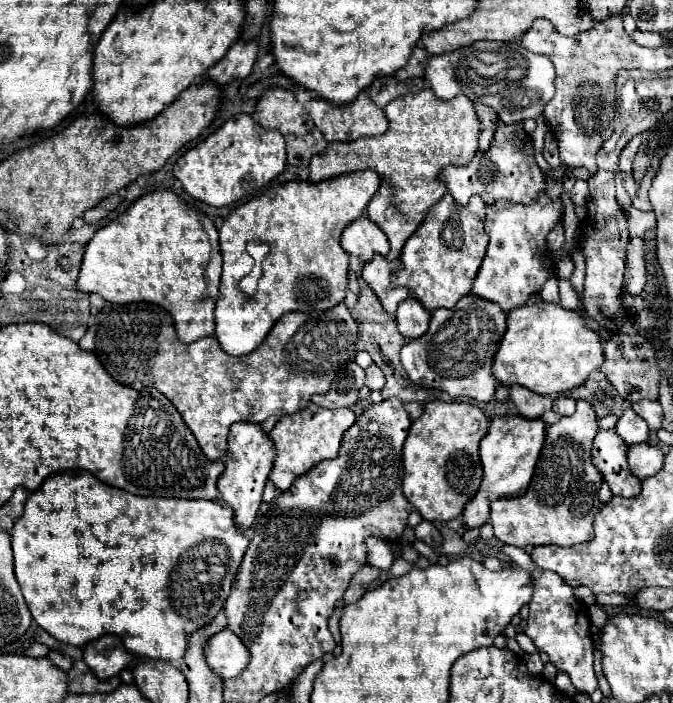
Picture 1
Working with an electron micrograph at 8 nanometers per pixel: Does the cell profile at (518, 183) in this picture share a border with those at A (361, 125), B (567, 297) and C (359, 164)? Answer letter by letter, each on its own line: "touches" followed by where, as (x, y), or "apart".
A: apart
B: apart
C: touches (453, 165)

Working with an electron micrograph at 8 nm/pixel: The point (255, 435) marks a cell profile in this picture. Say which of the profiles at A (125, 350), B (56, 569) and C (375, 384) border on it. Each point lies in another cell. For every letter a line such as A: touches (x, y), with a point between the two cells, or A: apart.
A: touches (229, 430)
B: touches (233, 514)
C: apart

